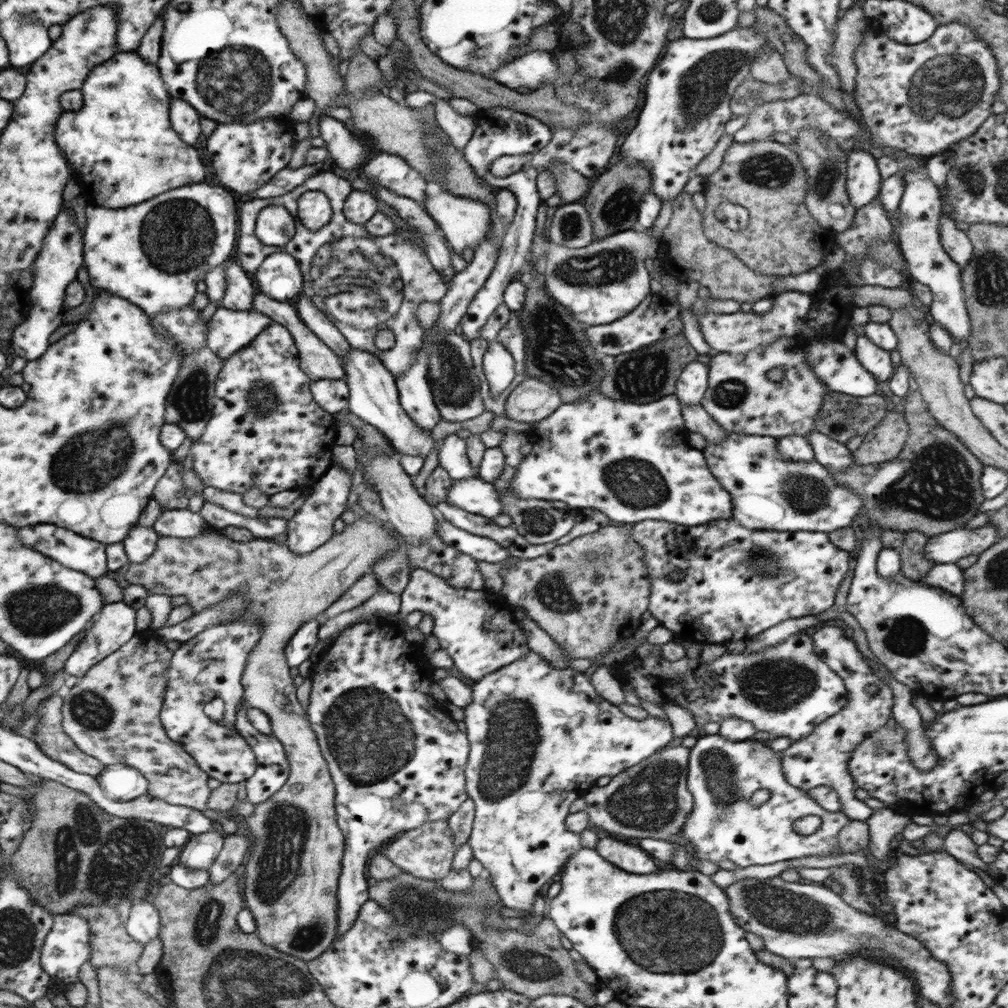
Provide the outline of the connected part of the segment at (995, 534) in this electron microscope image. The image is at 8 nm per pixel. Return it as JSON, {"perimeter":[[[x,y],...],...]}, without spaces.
{"perimeter":[[[992,525],[977,529],[957,528],[950,532],[930,535],[923,553],[925,558],[940,564],[954,564],[967,556],[979,556],[999,538],[999,530]]]}

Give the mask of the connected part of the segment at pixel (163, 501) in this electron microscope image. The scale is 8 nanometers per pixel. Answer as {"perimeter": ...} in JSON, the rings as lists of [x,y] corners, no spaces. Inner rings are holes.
{"perimeter":[[[174,461],[167,468],[166,474],[159,479],[155,486],[153,496],[162,506],[162,511],[187,508],[188,500],[197,493],[187,489],[182,485],[182,464],[180,461]],[[184,493],[182,497],[178,494]]]}

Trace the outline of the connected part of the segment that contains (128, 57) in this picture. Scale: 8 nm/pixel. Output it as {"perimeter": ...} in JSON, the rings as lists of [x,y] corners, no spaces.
{"perimeter":[[[135,51],[121,52],[95,67],[80,90],[83,107],[63,111],[56,142],[74,167],[73,178],[87,205],[132,207],[206,178],[196,148],[188,146],[171,124],[172,96],[156,64],[148,64]]]}

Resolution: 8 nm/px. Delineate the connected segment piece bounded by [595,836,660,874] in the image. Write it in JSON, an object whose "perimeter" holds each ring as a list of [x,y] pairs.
{"perimeter":[[[610,836],[599,839],[595,849],[604,860],[626,872],[646,874],[660,870],[652,856],[637,844],[630,845]]]}

